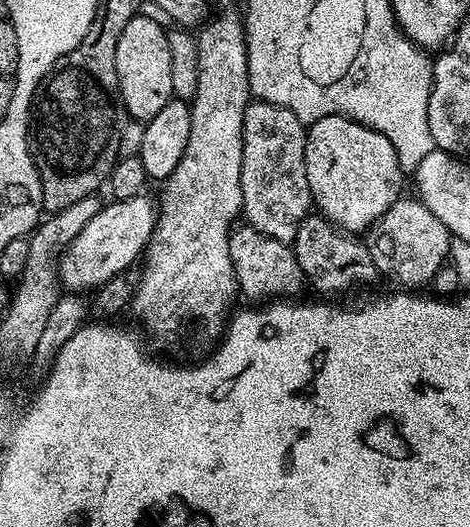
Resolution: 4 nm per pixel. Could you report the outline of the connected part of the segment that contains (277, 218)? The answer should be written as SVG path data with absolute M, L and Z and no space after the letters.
M254 99L243 114L243 166L241 167L241 189L243 202L241 211L244 219L259 234L267 234L267 238L275 238L279 242L289 244L295 234L299 234L299 226L310 215L313 195L307 186L307 166L305 165L305 134L307 128L291 110L283 106L268 104Z

